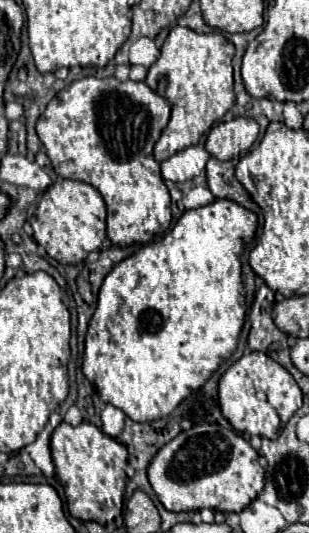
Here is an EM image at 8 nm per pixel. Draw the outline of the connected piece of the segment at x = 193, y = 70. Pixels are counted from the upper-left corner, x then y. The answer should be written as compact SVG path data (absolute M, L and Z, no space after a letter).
M171 28L161 46L161 56L147 70L145 84L171 104L171 120L155 144L155 160L163 162L175 152L193 146L219 122L235 104L233 94L233 60L235 46L221 34L199 34L191 28Z

